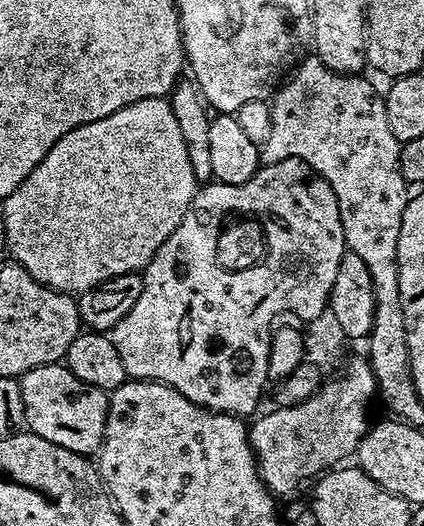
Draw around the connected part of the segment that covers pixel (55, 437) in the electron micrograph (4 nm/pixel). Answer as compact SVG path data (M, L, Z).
M53 361L41 367L28 368L25 375L19 376L22 405L24 406L24 421L31 434L42 437L54 445L62 445L62 449L70 449L70 453L78 453L85 457L92 457L99 452L104 440L106 417L108 416L108 395L94 385L86 385L67 366Z

